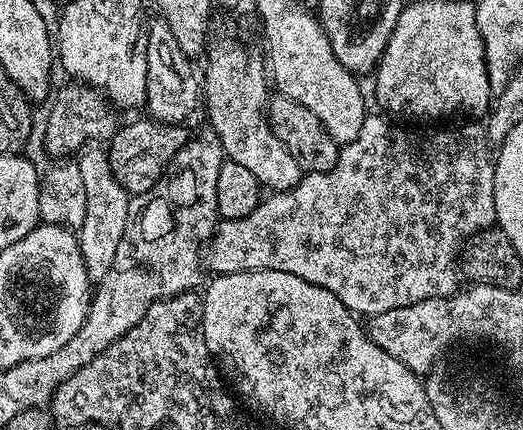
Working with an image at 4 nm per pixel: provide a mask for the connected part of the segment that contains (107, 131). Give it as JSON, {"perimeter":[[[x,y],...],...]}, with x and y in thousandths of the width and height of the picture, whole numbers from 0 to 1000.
{"perimeter":[[[157,193],[134,195],[115,207],[111,200],[94,235],[98,256],[90,263],[90,293],[82,300],[82,347],[98,370],[141,367],[170,330],[210,323],[231,300],[229,265],[191,209]]]}

